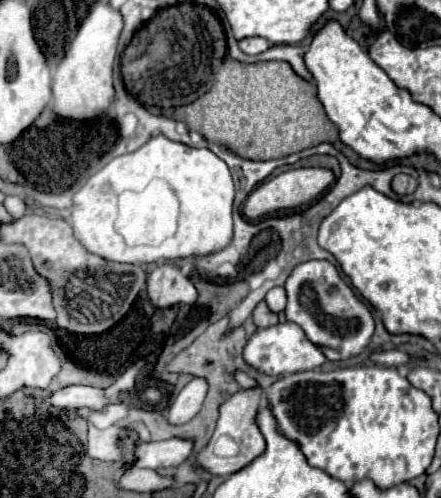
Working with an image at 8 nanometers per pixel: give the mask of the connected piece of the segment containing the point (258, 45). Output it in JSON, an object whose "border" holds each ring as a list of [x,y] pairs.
{"border":[[[262,37],[242,39],[238,45],[240,45],[240,49],[242,49],[244,53],[248,53],[248,55],[258,55],[258,53],[264,53],[264,51],[270,47],[270,43],[268,43],[266,39],[262,39]]]}

